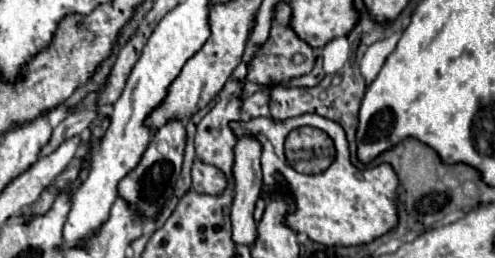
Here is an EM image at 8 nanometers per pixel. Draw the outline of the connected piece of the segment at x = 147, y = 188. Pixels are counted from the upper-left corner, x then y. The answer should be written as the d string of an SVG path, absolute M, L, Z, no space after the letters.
M170 120L166 126L162 126L152 136L138 166L134 170L130 170L118 182L118 196L124 202L128 202L132 212L140 214L142 218L158 218L162 214L162 208L174 196L174 182L180 176L184 144L186 144L186 130L184 130L184 124L180 120Z

